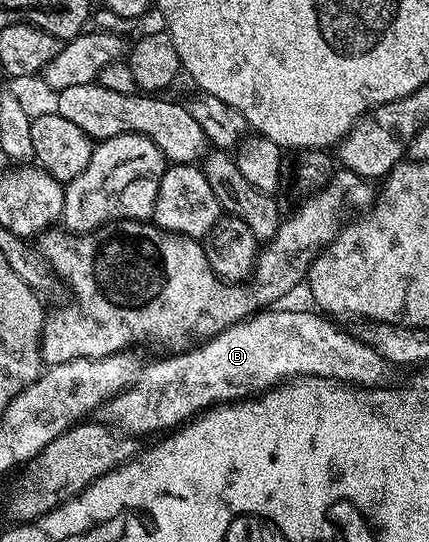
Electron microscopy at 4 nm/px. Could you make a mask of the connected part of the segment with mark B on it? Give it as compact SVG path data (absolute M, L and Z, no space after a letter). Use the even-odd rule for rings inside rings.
M264 308L242 322L225 328L221 333L214 334L212 338L195 344L199 346L192 345L182 352L168 353L171 354L168 358L159 358L149 366L144 365L140 369L139 379L133 385L103 403L102 421L127 436L151 434L157 430L170 432L213 406L254 398L263 391L270 390L272 386L278 386L280 382L292 378L335 378L338 382L349 382L357 386L377 386L384 381L383 373L389 369L389 363L364 342L362 337L355 335L354 338L353 335L338 330L331 323L334 321L330 317L314 309L279 309L283 308Z

